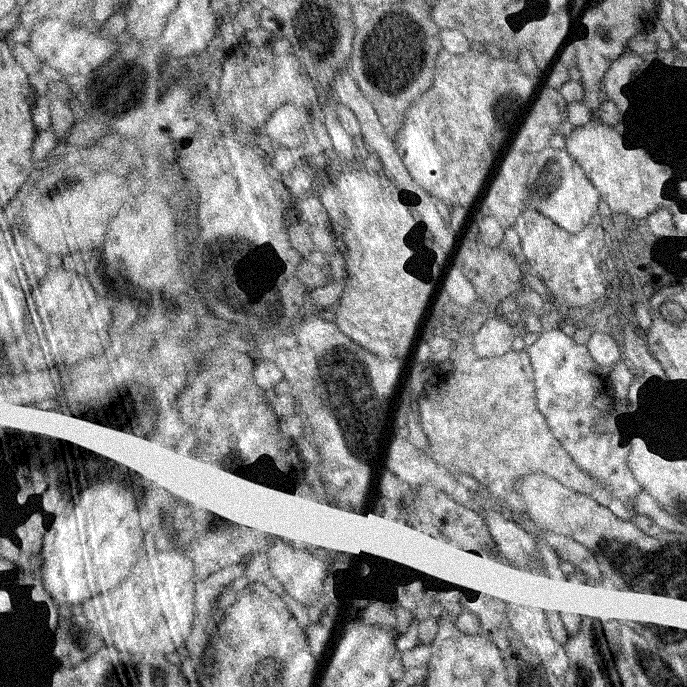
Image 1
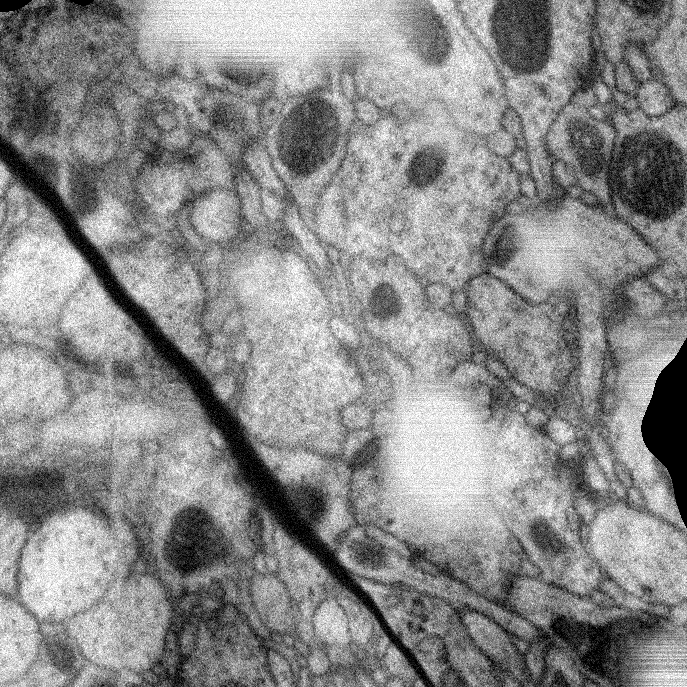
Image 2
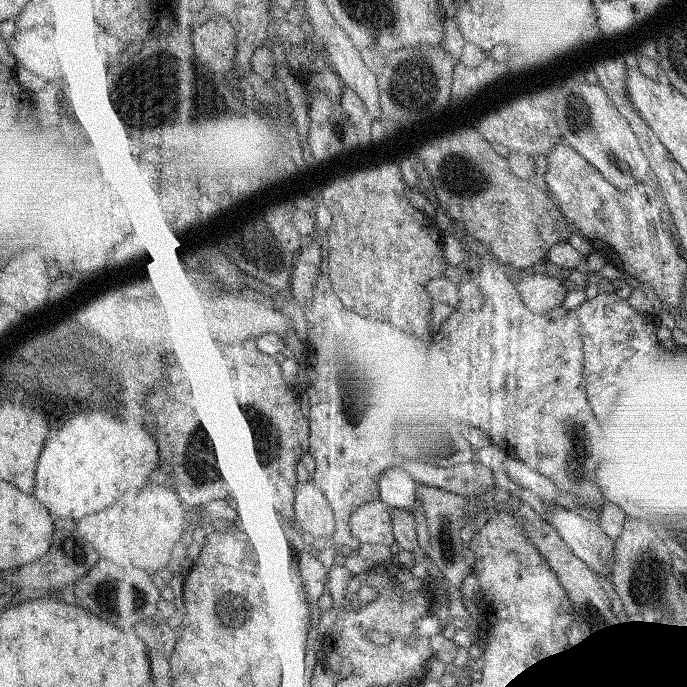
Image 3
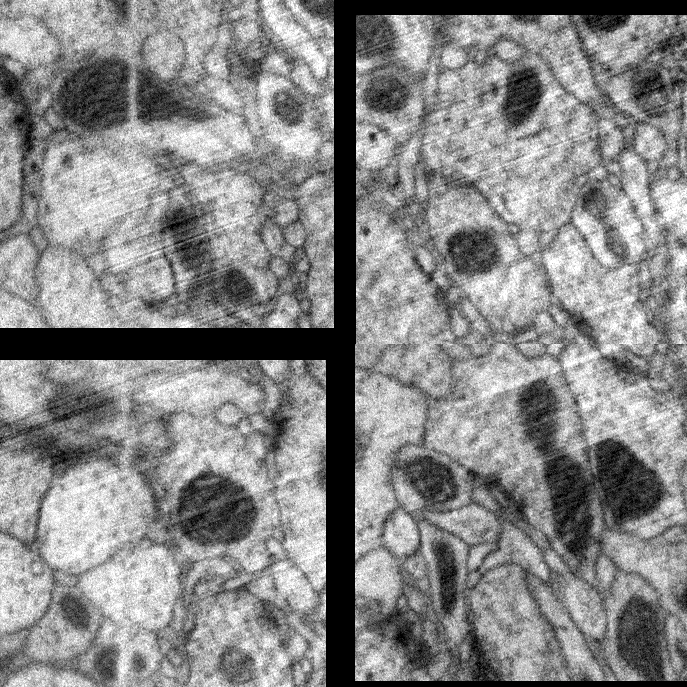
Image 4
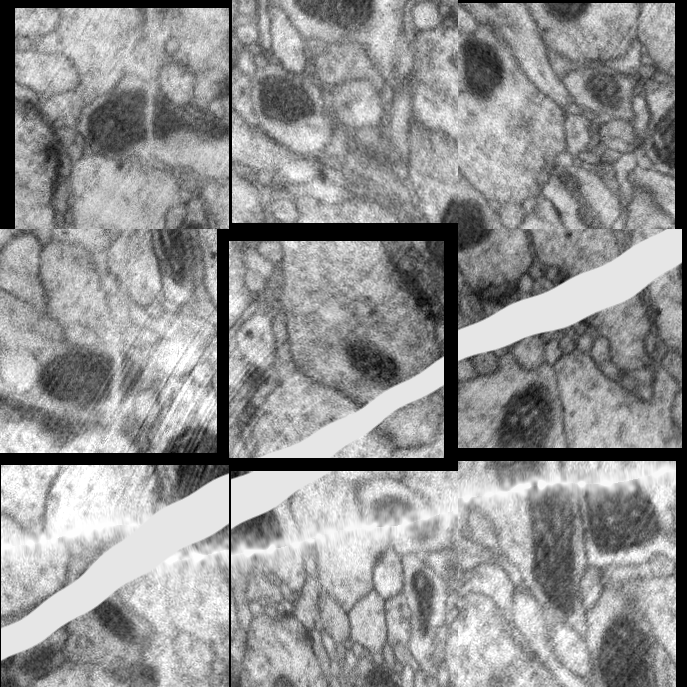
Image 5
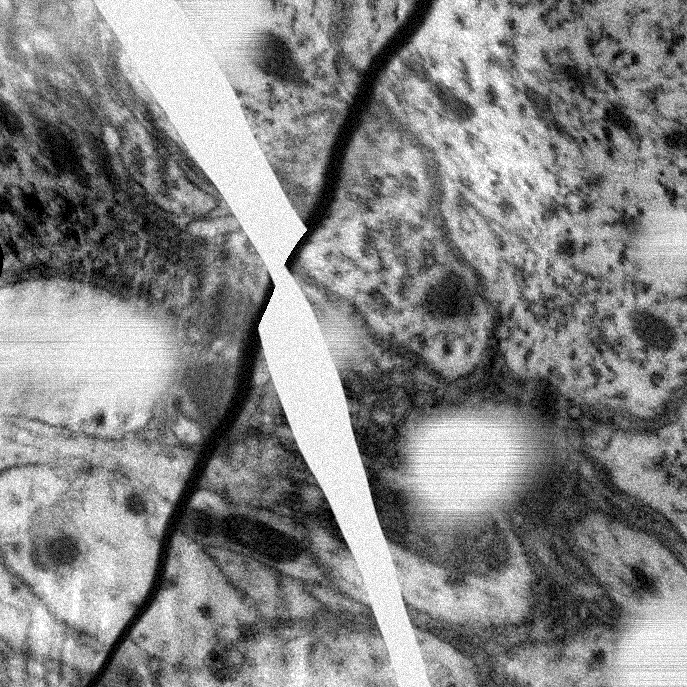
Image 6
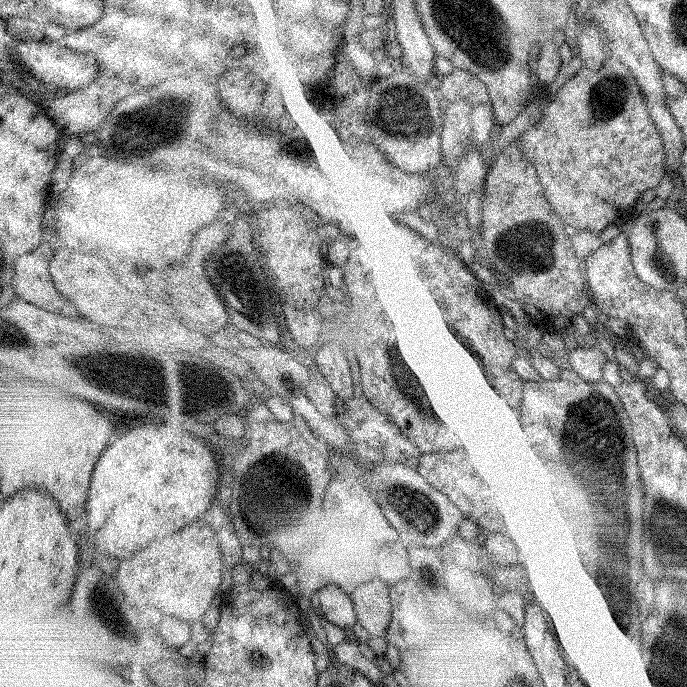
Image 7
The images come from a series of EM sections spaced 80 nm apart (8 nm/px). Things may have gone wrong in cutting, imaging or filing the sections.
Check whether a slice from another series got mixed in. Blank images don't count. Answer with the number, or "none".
6

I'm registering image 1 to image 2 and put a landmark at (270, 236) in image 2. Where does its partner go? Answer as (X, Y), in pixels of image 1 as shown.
(358, 159)

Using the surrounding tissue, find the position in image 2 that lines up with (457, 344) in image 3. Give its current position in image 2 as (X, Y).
(381, 466)

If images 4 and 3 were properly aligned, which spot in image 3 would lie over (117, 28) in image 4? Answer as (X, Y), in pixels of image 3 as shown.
(167, 24)

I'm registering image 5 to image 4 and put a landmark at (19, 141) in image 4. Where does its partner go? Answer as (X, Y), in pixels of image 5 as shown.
(47, 164)

